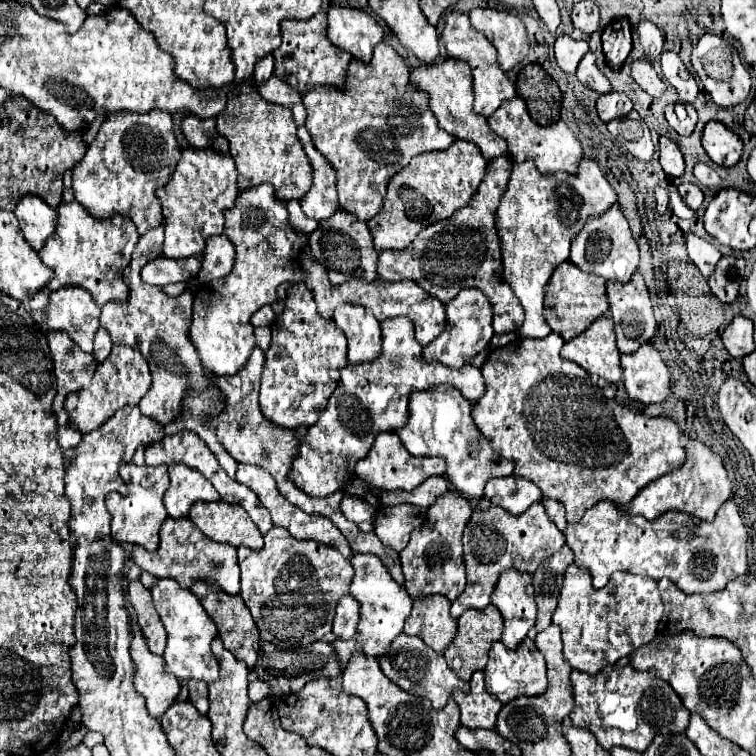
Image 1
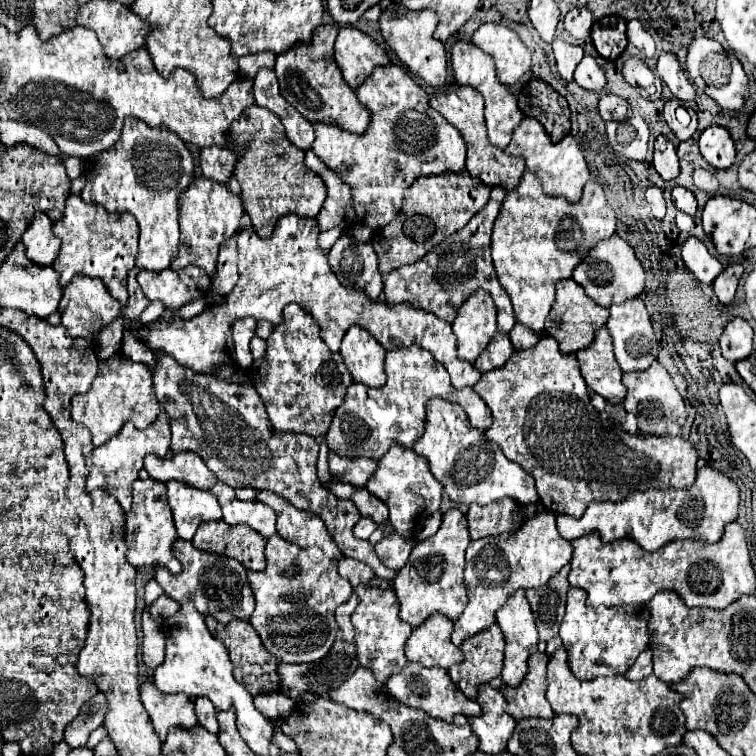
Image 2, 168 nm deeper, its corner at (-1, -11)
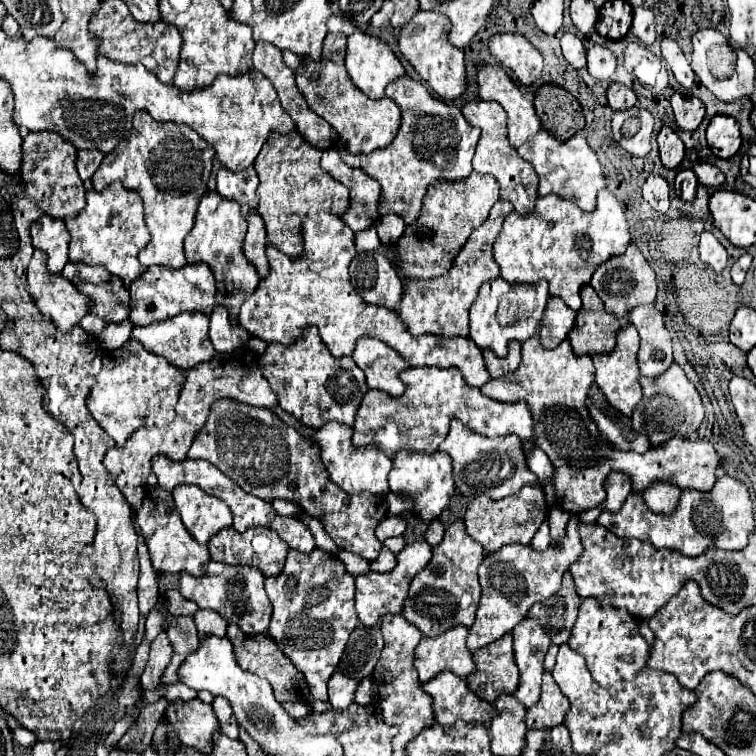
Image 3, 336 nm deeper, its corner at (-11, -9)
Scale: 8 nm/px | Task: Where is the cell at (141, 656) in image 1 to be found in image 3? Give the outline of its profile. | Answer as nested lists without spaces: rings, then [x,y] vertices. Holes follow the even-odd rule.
[[[199,698],[187,704],[175,702],[167,706],[165,714],[183,746],[195,748],[203,754],[211,752],[213,734],[219,730],[219,722],[211,704],[205,704]]]

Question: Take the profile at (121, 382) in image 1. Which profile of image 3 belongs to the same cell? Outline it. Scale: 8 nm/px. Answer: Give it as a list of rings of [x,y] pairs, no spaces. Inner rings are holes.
[[[131,338],[121,348],[103,354],[103,368],[97,376],[97,384],[91,388],[87,408],[117,446],[123,446],[141,426],[167,426],[173,422],[181,388],[183,372],[171,366],[163,356],[143,350],[143,346]]]

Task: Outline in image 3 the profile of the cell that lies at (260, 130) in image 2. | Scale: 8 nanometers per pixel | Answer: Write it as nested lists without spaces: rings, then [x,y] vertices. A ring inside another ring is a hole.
[[[295,132],[271,134],[255,160],[259,176],[259,214],[267,228],[267,240],[289,258],[299,258],[299,254],[303,254],[303,218],[311,212],[331,212],[341,216],[349,206],[349,190],[323,172],[319,160],[319,148],[313,148]]]

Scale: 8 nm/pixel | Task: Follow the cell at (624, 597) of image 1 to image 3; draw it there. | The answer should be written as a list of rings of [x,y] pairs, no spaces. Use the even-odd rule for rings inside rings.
[[[595,598],[581,602],[579,616],[567,644],[571,650],[577,650],[585,658],[593,680],[603,688],[611,686],[617,680],[633,680],[637,672],[645,668],[649,656],[649,644],[639,634],[639,620],[623,608],[603,608]]]

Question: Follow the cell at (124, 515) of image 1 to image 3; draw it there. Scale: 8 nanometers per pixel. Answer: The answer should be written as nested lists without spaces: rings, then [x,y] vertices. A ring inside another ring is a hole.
[[[157,488],[153,490],[145,500],[143,506],[137,510],[137,522],[143,530],[143,538],[149,546],[149,556],[153,562],[155,570],[161,572],[171,572],[171,574],[193,574],[193,576],[203,576],[203,564],[207,564],[211,560],[207,546],[195,542],[195,538],[191,538],[191,534],[187,534],[179,512],[175,508],[175,502],[171,498],[171,492]]]

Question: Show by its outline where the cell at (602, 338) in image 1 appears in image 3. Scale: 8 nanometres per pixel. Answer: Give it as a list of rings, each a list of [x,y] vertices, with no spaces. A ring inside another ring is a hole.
[[[635,326],[621,328],[617,336],[617,346],[611,354],[595,354],[593,366],[595,366],[595,382],[599,390],[605,394],[607,402],[621,414],[631,416],[633,408],[641,400],[641,386],[639,386],[639,366],[637,366],[637,350],[639,350],[639,334]]]

